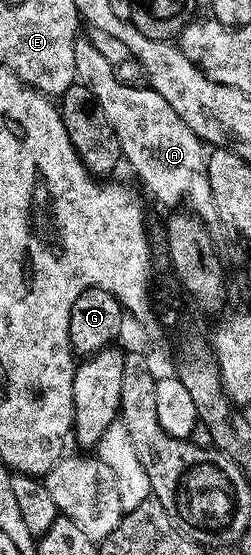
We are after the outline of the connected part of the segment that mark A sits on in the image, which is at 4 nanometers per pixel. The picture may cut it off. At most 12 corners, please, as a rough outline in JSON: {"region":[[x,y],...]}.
{"region":[[76,42],[125,164],[162,205],[219,219],[203,141],[152,88]]}

